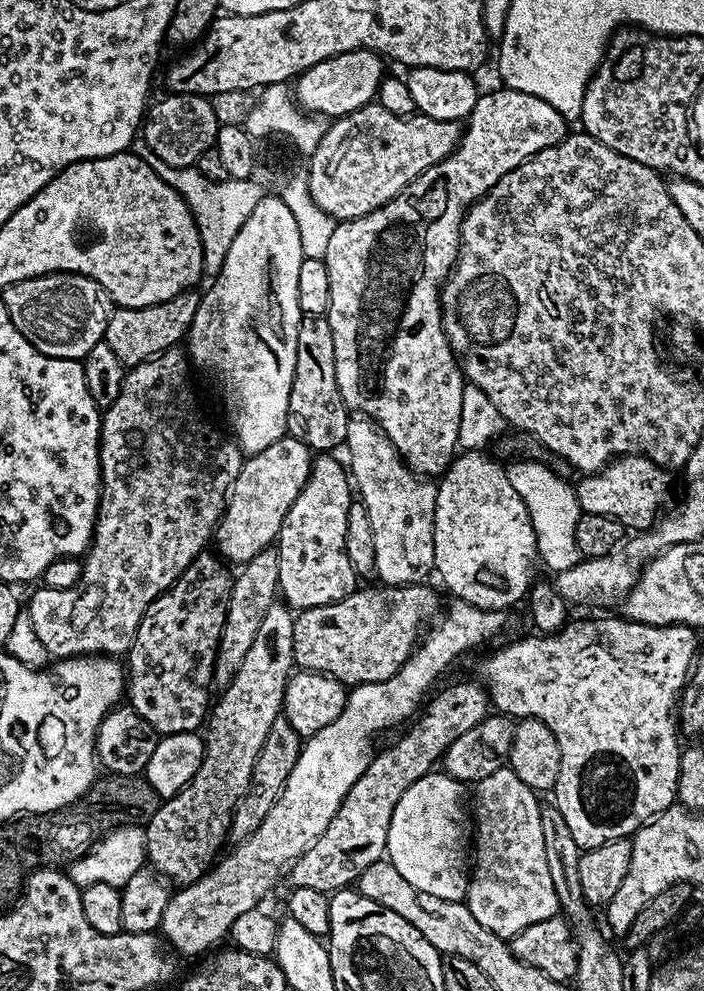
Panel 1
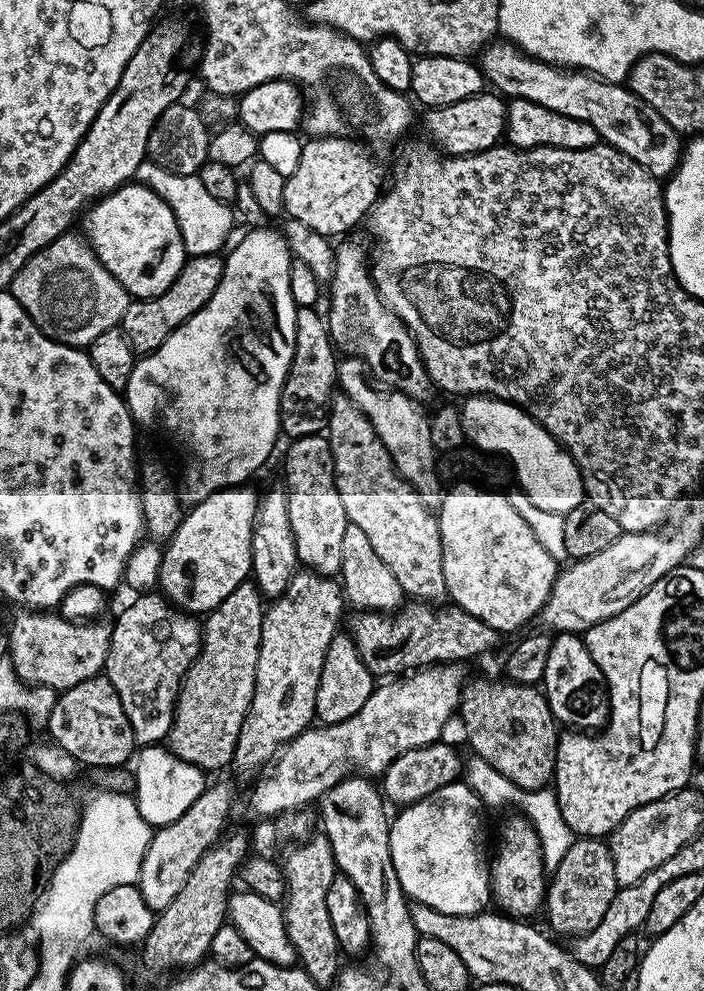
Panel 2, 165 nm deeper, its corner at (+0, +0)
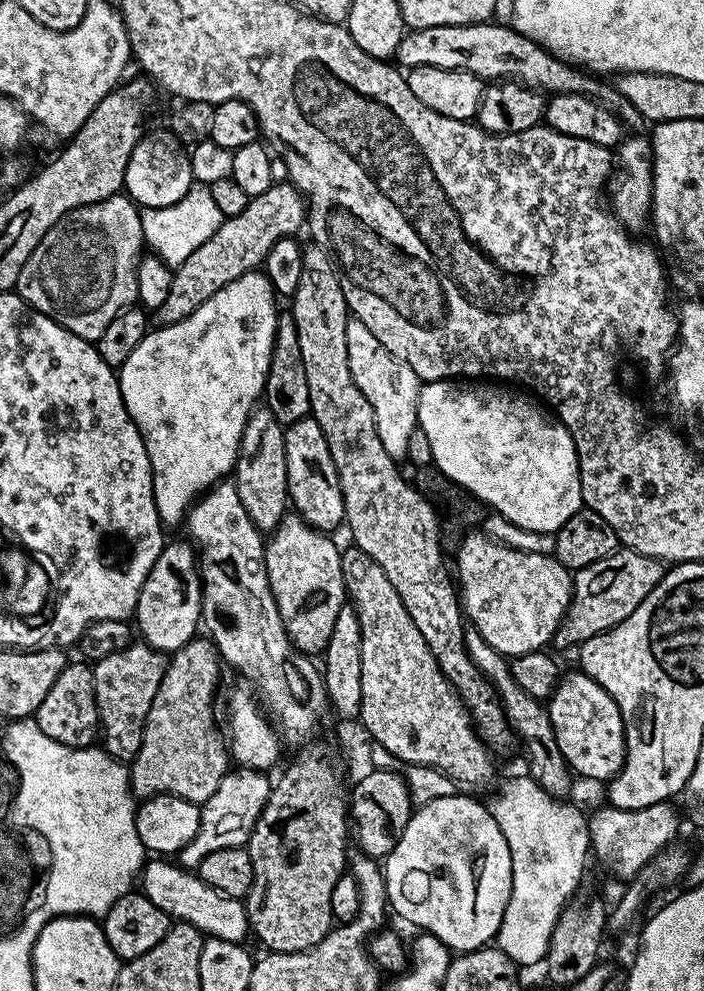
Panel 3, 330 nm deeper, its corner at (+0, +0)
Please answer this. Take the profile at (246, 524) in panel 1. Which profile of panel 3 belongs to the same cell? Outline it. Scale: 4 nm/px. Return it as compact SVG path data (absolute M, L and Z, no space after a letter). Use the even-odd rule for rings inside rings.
M188 542L165 543L154 566L150 566L150 574L146 574L146 582L142 582L142 590L138 594L134 624L136 620L139 639L159 652L177 652L197 635L196 627L201 627L203 611L204 585L200 579L197 549Z

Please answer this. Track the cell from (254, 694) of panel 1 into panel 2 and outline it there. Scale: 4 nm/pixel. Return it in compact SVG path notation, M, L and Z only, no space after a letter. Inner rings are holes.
M283 487L272 488L260 496L260 505L254 518L254 534L250 538L252 559L251 583L260 589L261 596L269 601L277 600L290 586L301 567L298 550L294 546L294 530L290 530L288 494Z

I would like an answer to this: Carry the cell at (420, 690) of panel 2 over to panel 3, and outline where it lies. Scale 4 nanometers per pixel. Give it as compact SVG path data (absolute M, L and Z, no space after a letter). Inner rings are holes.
M240 768L229 771L222 778L214 794L201 805L198 834L178 853L181 867L196 870L206 854L247 845L271 792L271 779L268 780L265 776L267 775L259 769Z

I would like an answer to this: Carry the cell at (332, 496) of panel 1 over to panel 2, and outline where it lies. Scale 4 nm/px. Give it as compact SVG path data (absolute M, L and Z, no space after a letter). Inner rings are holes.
M327 435L298 436L289 444L292 445L288 448L288 457L284 460L284 468L288 471L288 484L286 483L286 491L288 494L288 509L290 510L290 530L294 530L294 546L298 550L298 558L305 569L318 572L322 576L335 577L342 566L342 538L346 535L346 526L349 522L346 518L346 510L342 510L342 498L336 489L336 475L332 473L332 451L328 445Z

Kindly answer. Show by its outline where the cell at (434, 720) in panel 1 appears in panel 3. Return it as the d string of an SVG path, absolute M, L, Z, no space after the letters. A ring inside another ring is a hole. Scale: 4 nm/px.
M625 547L617 548L590 566L577 569L573 573L571 604L563 622L552 635L551 647L558 650L579 647L598 633L625 621L661 581L665 571L663 561Z

